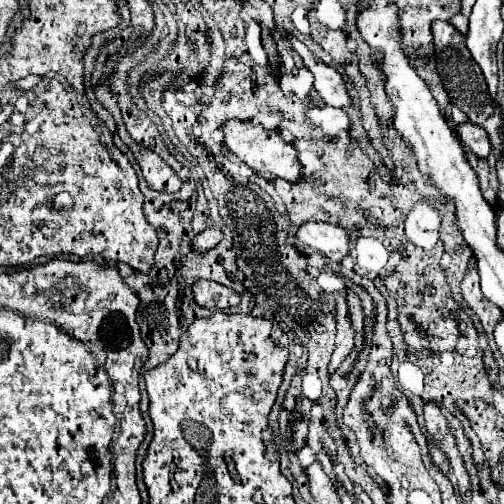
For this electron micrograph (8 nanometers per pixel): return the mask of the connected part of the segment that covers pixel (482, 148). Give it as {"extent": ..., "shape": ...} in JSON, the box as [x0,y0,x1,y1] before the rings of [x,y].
{"extent":[458,123,490,157],"shape":[[[462,123],[458,125],[458,135],[464,143],[464,147],[468,147],[472,153],[476,153],[478,157],[488,157],[490,153],[490,141],[486,131],[482,131],[482,127],[472,125],[472,123]]]}

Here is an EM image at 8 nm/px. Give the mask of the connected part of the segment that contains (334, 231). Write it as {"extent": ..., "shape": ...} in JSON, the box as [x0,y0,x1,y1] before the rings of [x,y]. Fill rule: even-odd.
{"extent":[296,221,346,261],"shape":[[[308,221],[300,225],[296,237],[332,261],[342,261],[346,257],[346,231],[340,225]]]}

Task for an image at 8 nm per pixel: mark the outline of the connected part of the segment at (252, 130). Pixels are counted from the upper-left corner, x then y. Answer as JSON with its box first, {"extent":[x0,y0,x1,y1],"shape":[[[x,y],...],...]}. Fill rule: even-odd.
{"extent":[224,121,302,183],"shape":[[[228,121],[224,123],[224,143],[226,147],[238,155],[248,167],[252,167],[254,171],[262,171],[262,173],[270,173],[274,177],[280,177],[280,179],[286,179],[286,181],[292,181],[292,183],[298,183],[302,179],[302,165],[296,157],[296,149],[286,143],[278,131],[268,131],[264,129],[262,125],[254,125],[250,121]]]}

